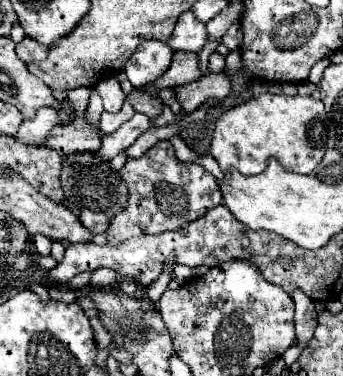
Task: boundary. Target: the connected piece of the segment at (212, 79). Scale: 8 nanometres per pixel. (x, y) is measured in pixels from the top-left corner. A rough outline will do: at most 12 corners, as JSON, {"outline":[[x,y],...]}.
{"outline":[[208,73],[174,89],[184,113],[212,97],[226,99],[228,77]]}

